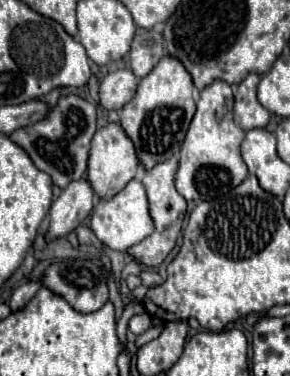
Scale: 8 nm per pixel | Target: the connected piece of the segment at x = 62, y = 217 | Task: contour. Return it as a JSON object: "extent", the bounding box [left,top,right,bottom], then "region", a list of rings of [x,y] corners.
{"extent":[47,178,95,238],"region":[[[87,178],[73,180],[51,206],[47,238],[65,236],[71,230],[75,230],[89,216],[93,208],[93,196],[95,192]]]}

